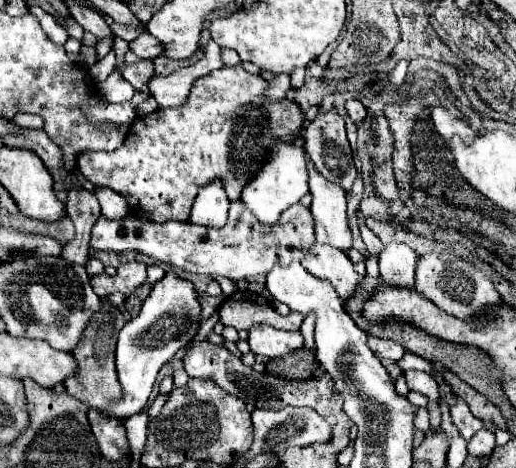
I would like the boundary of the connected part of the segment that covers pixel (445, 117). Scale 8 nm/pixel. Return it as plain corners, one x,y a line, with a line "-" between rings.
441,105
433,107
431,119
433,119
433,123
435,123
437,133
439,133
445,141
451,141
453,135
459,135
459,137
465,141
465,145
469,145
469,143
473,143
473,139
477,137
477,131
475,131
467,121
453,117
453,115
451,115
447,109
443,109

